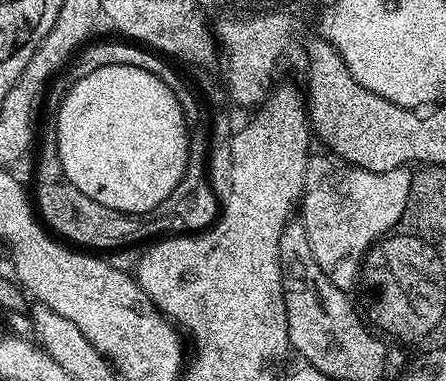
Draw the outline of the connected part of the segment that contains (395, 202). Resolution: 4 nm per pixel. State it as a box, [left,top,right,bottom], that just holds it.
[301,166,413,290]

